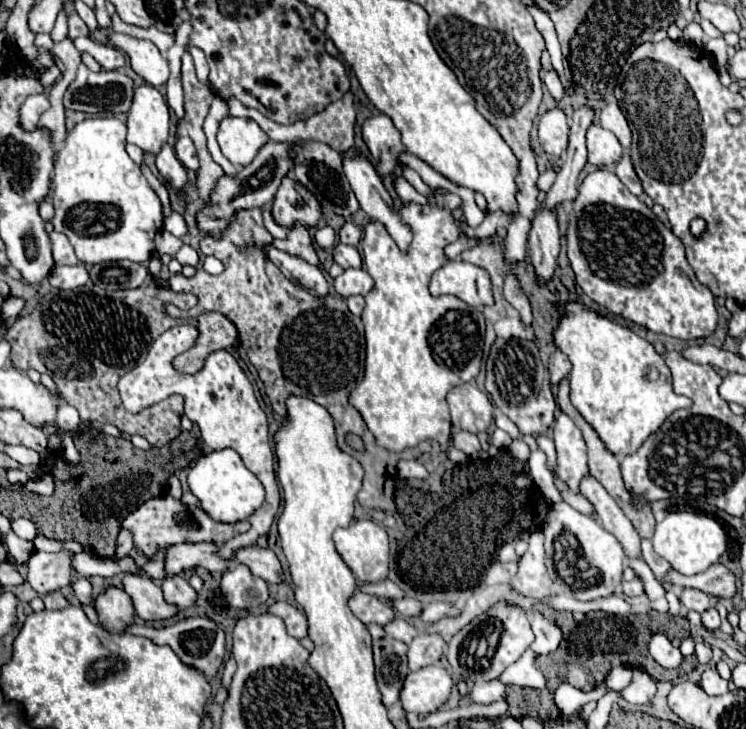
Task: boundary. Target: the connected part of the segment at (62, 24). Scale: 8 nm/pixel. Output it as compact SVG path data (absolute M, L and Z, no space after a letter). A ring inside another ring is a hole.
M61 9L59 17L57 17L57 23L55 23L53 31L51 31L51 39L53 39L53 43L59 43L65 37L67 37L67 15L65 15L65 9Z

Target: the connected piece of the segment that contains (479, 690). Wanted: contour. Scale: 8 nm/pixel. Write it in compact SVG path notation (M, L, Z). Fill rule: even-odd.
M483 683L483 685L475 685L469 691L469 697L471 697L473 703L489 705L493 701L505 699L505 685L503 683Z

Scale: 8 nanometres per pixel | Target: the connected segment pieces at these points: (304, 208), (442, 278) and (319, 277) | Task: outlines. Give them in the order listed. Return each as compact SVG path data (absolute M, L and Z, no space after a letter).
M283 177L271 205L271 215L275 223L285 229L291 229L295 223L303 223L311 229L317 227L323 217L319 199L303 183L291 177Z
M459 259L445 263L433 273L429 291L431 295L455 295L471 307L493 305L495 301L489 273Z
M273 245L267 247L267 255L269 259L281 269L281 273L287 277L287 279L295 279L301 287L313 291L317 297L323 297L327 295L327 281L321 273L319 267L315 265L309 265L307 261L303 259L297 259L297 257L291 257L279 249L275 249Z

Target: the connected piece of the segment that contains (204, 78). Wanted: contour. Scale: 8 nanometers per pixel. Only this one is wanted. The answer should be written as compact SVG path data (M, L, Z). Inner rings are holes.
M185 45L185 51L189 51L191 57L193 57L193 63L195 63L195 69L197 69L197 79L199 79L203 85L207 85L213 95L217 95L217 89L215 89L213 83L209 81L209 65L207 65L205 53L203 53L199 47L193 47L193 45Z

